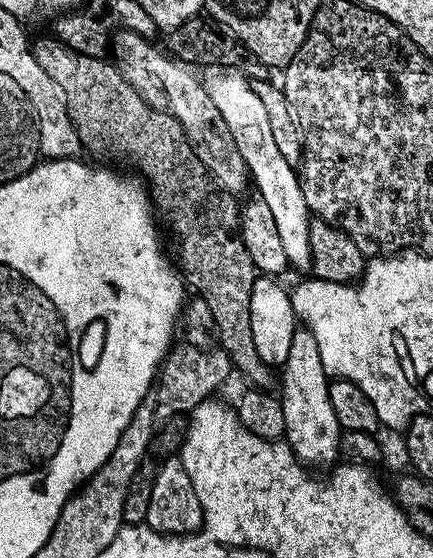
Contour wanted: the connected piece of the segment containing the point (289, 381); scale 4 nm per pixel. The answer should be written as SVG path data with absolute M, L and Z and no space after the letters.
M295 327L292 346L288 346L284 371L286 373L282 376L280 399L286 427L285 443L289 444L294 457L311 469L322 468L330 463L333 465L340 456L344 430L336 422L336 414L332 411L330 380L324 370L324 362L320 362L320 350L316 346L316 338L310 328Z

